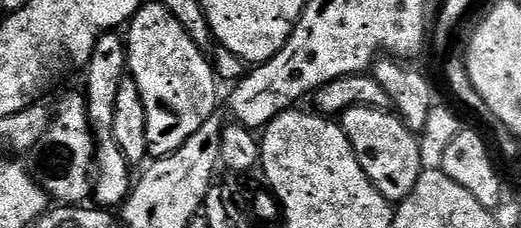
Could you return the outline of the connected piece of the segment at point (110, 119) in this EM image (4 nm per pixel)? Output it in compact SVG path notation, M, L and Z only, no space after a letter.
M120 32L103 34L94 44L94 52L90 52L90 60L86 67L88 73L88 123L92 125L92 133L96 140L98 161L94 167L94 202L100 208L120 208L128 198L134 185L133 167L122 156L122 148L112 135L114 128L114 100L118 96L118 87L122 80L129 77L128 73L128 43L125 35Z

